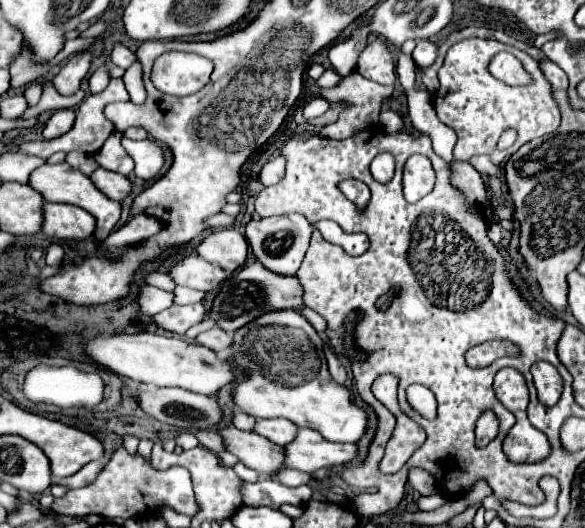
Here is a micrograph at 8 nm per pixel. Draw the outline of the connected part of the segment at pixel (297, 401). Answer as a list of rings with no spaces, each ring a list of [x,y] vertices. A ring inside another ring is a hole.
[[[293,309],[263,313],[253,319],[253,323],[237,329],[233,339],[243,339],[241,353],[253,367],[253,371],[249,371],[245,365],[237,365],[239,375],[231,399],[241,411],[257,419],[285,417],[297,427],[319,431],[329,441],[355,443],[361,439],[367,415],[351,403],[347,387],[333,383],[327,371],[323,339],[305,317]]]

